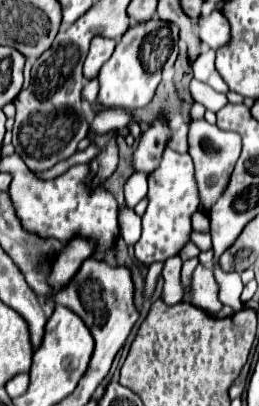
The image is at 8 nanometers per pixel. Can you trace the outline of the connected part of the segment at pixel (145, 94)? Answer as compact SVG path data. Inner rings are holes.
M150 19L136 27L130 27L122 35L122 41L116 45L112 57L104 63L104 67L98 73L100 91L98 91L96 103L106 109L112 109L112 107L122 107L128 111L144 109L152 101L162 81L162 67L172 47L174 47L172 29L164 21Z

